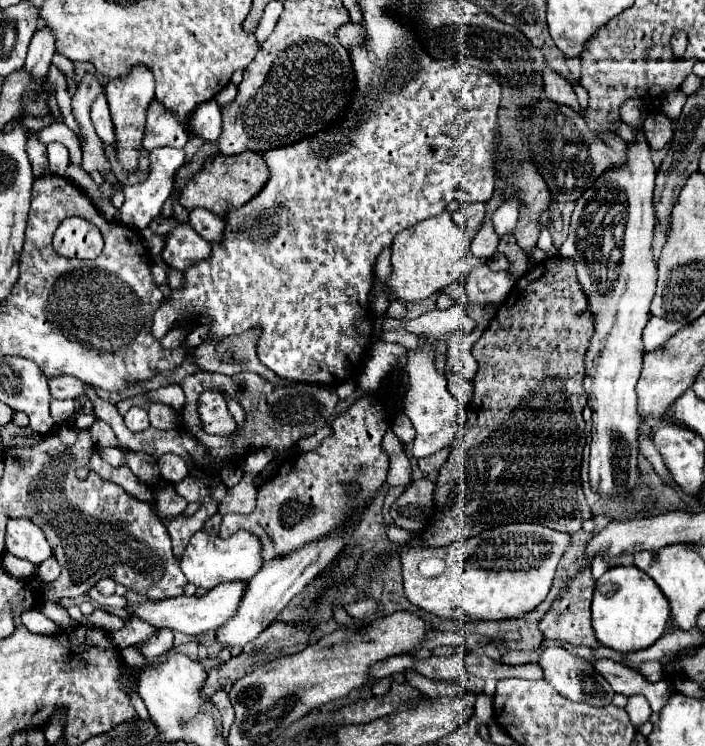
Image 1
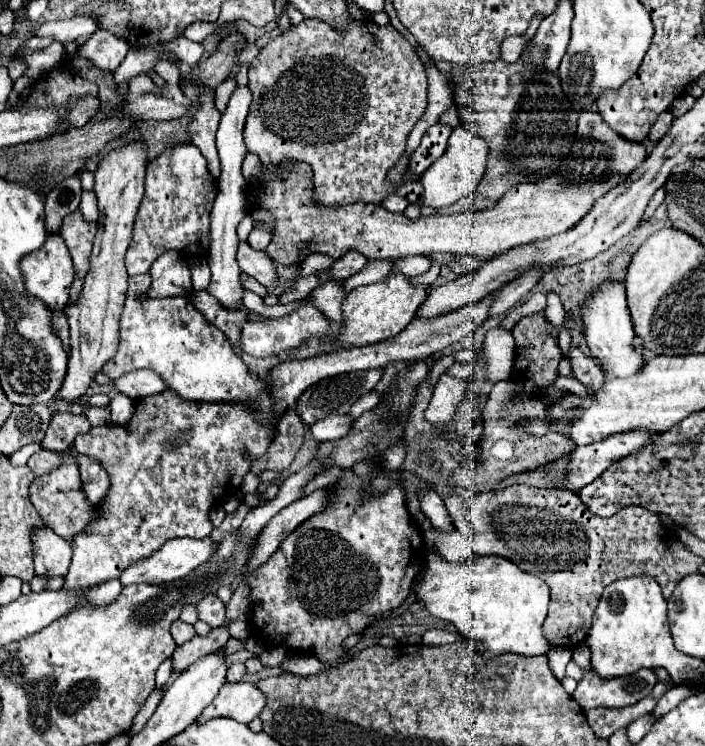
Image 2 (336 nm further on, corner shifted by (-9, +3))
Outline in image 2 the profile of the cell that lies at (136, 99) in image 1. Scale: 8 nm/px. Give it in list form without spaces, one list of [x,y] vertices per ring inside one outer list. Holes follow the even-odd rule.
[[[130,143],[128,147],[122,147],[118,151],[112,151],[98,167],[96,171],[96,187],[94,193],[98,197],[98,209],[100,209],[100,219],[98,219],[98,231],[94,237],[94,249],[90,257],[90,269],[88,275],[84,277],[84,287],[80,291],[80,299],[76,303],[68,305],[64,309],[64,315],[70,325],[70,363],[68,363],[68,373],[64,379],[62,389],[54,397],[54,401],[64,401],[64,403],[80,403],[80,397],[86,395],[90,383],[94,381],[94,375],[102,371],[102,367],[114,357],[120,341],[120,313],[124,307],[126,291],[128,291],[128,273],[124,265],[126,249],[132,241],[132,227],[134,219],[144,195],[144,171],[146,171],[146,147],[142,143]]]

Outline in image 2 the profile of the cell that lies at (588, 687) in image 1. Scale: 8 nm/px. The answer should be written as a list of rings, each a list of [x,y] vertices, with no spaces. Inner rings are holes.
[[[578,647],[576,651],[572,651],[572,661],[576,661],[584,669],[584,679],[578,683],[578,687],[576,687],[574,695],[572,695],[580,703],[580,707],[584,711],[592,709],[592,707],[628,707],[628,705],[634,705],[640,699],[644,699],[646,695],[650,695],[652,687],[658,683],[658,677],[650,669],[642,669],[642,671],[638,671],[634,675],[620,677],[620,679],[600,679],[594,673],[592,665],[590,665],[590,651],[588,651],[588,647]]]

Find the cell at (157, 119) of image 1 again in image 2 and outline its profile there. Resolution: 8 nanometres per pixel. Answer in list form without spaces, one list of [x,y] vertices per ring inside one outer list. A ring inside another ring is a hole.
[[[176,145],[158,155],[146,167],[144,199],[134,223],[134,239],[126,253],[130,275],[148,273],[164,251],[178,251],[186,257],[206,255],[210,249],[210,211],[218,185],[206,167],[206,159],[194,145]]]

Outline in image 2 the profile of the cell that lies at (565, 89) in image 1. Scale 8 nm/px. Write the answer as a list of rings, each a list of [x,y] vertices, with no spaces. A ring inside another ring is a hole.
[[[582,111],[574,147],[556,173],[538,183],[520,183],[508,189],[496,205],[488,209],[456,215],[436,213],[416,221],[406,219],[406,215],[400,213],[390,213],[380,205],[366,203],[324,209],[312,201],[310,193],[314,173],[308,163],[294,163],[290,175],[282,181],[274,177],[274,171],[264,167],[260,183],[248,187],[248,191],[252,191],[256,203],[276,215],[274,239],[266,253],[272,261],[284,267],[298,267],[304,261],[304,253],[298,253],[302,243],[308,243],[308,253],[326,253],[334,259],[340,259],[352,249],[372,261],[428,253],[492,257],[516,245],[568,231],[590,211],[590,207],[594,207],[598,197],[602,197],[610,187],[616,187],[616,183],[622,183],[626,175],[642,165],[646,155],[648,153],[642,143],[622,139],[598,113]]]

